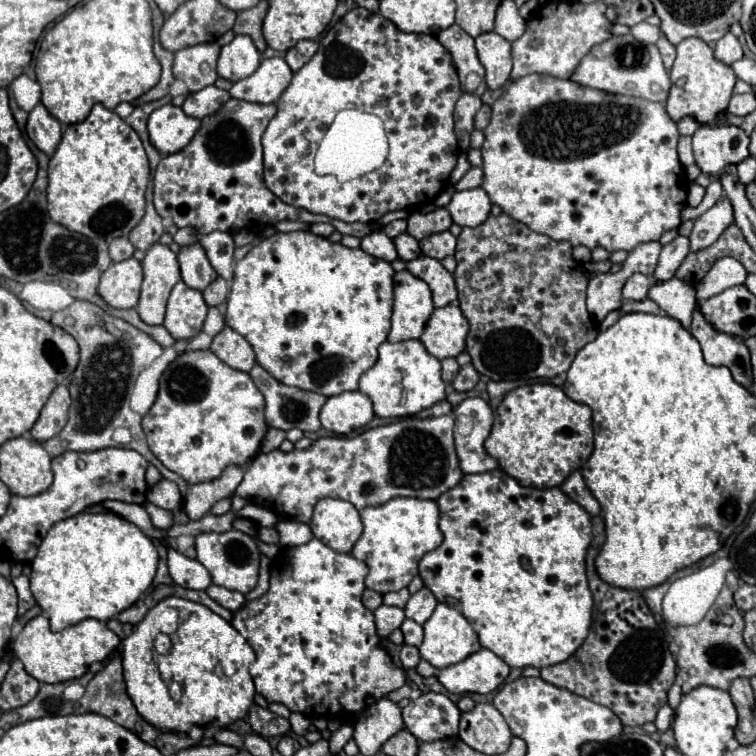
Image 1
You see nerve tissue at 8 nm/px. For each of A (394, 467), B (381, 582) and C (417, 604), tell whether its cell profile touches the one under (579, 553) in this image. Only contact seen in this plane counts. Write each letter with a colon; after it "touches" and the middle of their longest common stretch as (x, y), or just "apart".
A: touches (450, 487)
B: touches (442, 534)
C: touches (432, 593)

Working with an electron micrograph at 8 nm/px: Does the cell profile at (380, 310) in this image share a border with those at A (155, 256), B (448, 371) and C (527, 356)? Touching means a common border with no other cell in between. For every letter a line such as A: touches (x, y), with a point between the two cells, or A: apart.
A: apart
B: apart
C: apart

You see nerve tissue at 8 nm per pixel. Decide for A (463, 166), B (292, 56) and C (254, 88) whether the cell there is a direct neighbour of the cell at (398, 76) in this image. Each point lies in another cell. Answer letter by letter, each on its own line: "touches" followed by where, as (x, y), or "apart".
A: touches (454, 167)
B: touches (309, 58)
C: touches (285, 88)

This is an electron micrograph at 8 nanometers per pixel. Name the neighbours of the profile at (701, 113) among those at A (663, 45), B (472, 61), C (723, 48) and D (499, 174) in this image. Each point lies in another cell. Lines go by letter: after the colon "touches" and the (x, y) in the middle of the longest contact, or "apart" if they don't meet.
A: touches (675, 57)
B: apart
C: touches (718, 59)
D: touches (670, 118)

